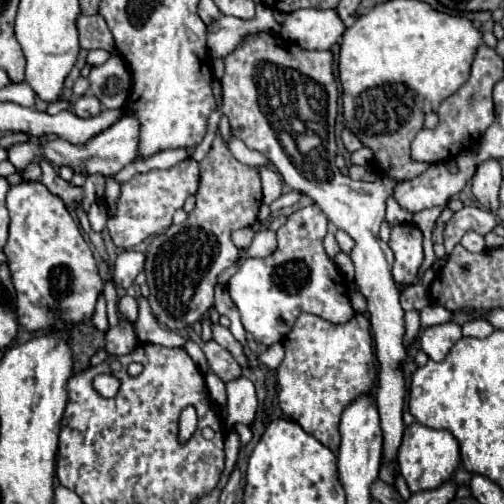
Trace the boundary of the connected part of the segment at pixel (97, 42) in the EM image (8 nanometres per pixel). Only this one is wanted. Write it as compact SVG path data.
M80 15L78 17L80 47L82 49L106 49L114 51L112 33L102 15Z

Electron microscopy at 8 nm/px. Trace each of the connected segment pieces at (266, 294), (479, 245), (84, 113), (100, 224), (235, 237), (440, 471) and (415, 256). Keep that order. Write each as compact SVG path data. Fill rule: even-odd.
M316 205L296 209L276 231L278 247L264 259L240 257L238 271L228 281L228 293L238 307L240 321L258 343L280 343L294 327L300 313L312 313L332 323L346 323L354 317L344 277L326 255L322 241L328 219Z
M468 231L468 233L462 237L460 245L466 247L468 251L484 251L484 249L486 249L484 237L482 237L482 235L476 235L476 231Z
M84 93L84 95L74 103L74 113L76 113L78 117L84 117L84 119L96 117L100 111L102 111L102 103L100 103L94 95L90 95L90 93Z
M98 203L90 205L90 209L88 209L88 219L90 219L92 229L100 233L100 231L106 227L106 221L108 221L108 215L106 215L104 205L98 205Z
M250 227L232 231L232 243L234 243L238 249L248 249L250 243L252 243L252 237L254 237L254 231L252 231Z
M412 423L406 427L402 443L398 447L398 471L408 483L408 489L412 493L438 489L446 481L452 479L458 463L460 463L460 447L456 437L450 431L442 429L430 429L420 423Z
M414 223L394 225L390 235L390 247L394 251L392 277L396 283L412 283L418 277L418 269L424 261L422 231Z

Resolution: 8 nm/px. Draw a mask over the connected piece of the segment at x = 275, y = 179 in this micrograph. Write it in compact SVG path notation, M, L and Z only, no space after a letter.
M260 167L258 171L262 175L262 193L264 193L262 203L270 205L282 193L282 179L280 179L280 175L276 175L274 169L268 169L268 167Z

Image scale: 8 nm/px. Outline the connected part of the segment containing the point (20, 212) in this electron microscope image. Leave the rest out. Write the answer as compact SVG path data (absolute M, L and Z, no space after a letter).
M22 181L10 185L6 203L10 211L10 237L4 255L18 293L16 313L20 325L26 331L44 331L58 319L72 323L90 319L104 283L98 275L94 255L64 201L52 195L40 181Z

